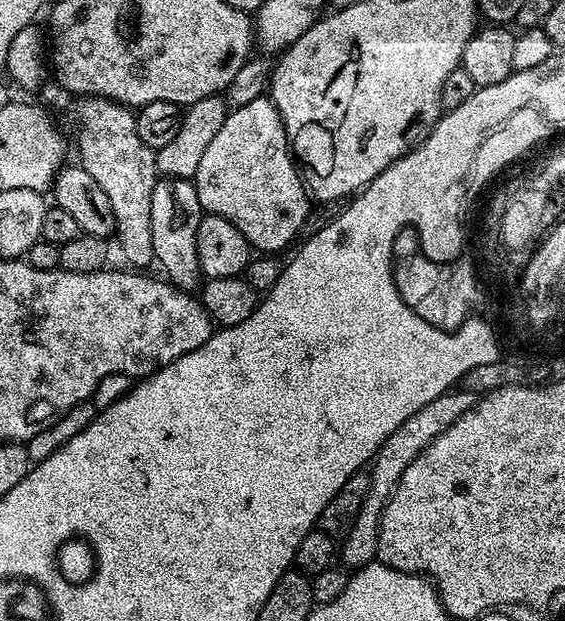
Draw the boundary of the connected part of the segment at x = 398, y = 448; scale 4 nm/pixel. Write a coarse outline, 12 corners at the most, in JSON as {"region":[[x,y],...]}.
{"region":[[453,388],[418,408],[378,448],[372,483],[338,550],[377,561],[380,514],[406,468],[477,395]]}

